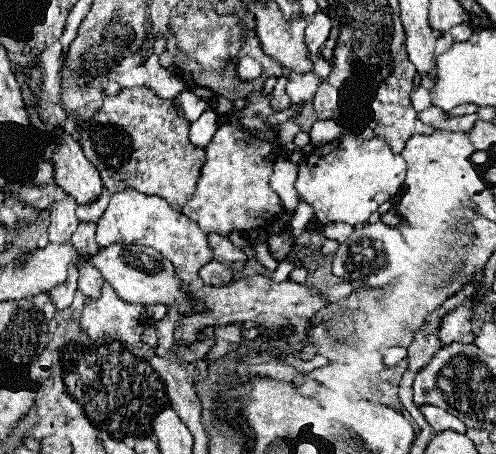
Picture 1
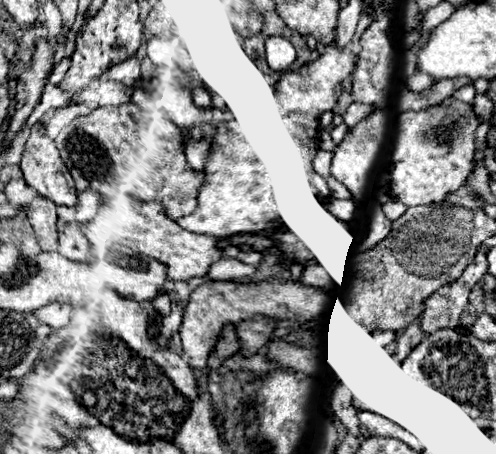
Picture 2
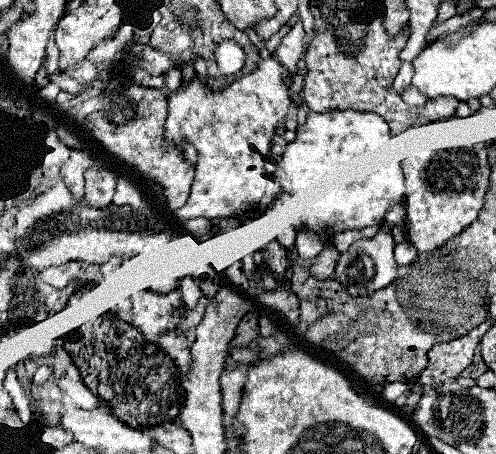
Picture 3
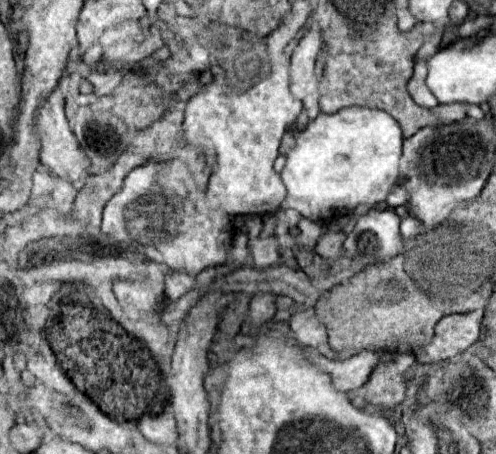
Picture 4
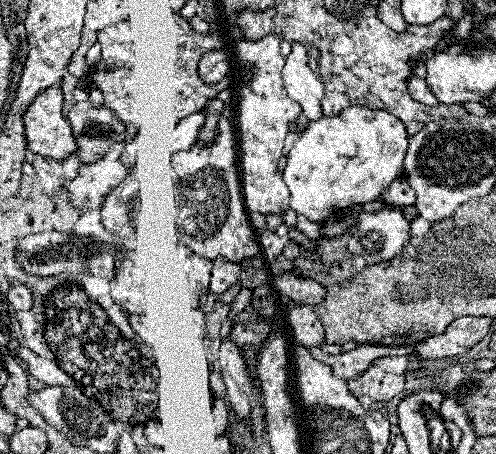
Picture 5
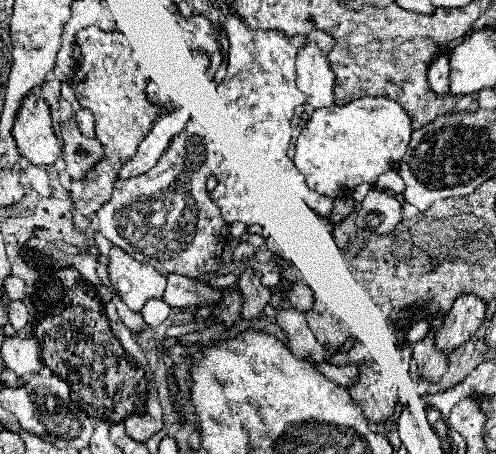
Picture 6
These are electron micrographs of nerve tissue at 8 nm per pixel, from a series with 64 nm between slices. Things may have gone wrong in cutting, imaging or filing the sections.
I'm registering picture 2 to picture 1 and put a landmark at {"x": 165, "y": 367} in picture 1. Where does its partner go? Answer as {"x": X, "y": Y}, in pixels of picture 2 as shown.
{"x": 182, "y": 374}

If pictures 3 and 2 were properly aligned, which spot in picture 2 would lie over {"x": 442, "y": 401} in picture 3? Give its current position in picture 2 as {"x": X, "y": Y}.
{"x": 441, "y": 354}

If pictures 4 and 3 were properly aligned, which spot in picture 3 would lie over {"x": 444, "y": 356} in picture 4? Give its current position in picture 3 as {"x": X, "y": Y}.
{"x": 438, "y": 380}

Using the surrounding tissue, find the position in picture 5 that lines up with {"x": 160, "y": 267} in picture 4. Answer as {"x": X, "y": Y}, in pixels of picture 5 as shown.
{"x": 202, "y": 261}

